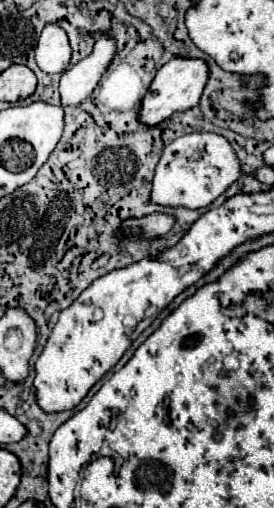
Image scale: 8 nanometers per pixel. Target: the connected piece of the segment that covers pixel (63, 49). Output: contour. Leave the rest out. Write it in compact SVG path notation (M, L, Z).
M48 24L36 46L36 64L40 70L64 70L70 62L70 44L62 28Z

